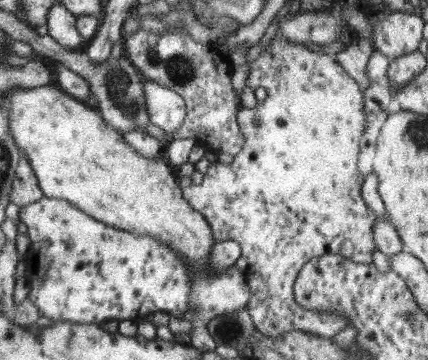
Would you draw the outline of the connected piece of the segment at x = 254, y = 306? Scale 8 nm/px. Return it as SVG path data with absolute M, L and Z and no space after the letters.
M279 33L272 39L270 45L266 46L262 54L255 61L249 63L246 85L254 89L256 87L264 87L266 89L266 99L253 109L243 109L238 114L238 124L241 125L242 132L245 133L246 137L246 144L242 152L234 156L232 163L220 163L218 161L212 163L204 174L200 185L190 185L190 187L184 187L181 191L184 199L208 220L217 242L234 240L241 244L242 255L248 260L249 266L244 274L249 276L250 291L252 292L252 297L248 304L248 313L250 313L250 317L252 317L258 332L278 337L280 334L290 330L302 330L326 338L332 338L349 325L348 318L340 314L334 314L334 312L319 312L318 310L303 308L295 297L294 285L299 277L301 268L310 260L322 255L338 254L344 256L345 259L352 260L353 263L373 263L373 253L377 250L376 236L373 232L373 227L376 225L376 214L365 203L364 197L361 196L362 181L364 179L360 179L360 175L358 175L360 141L368 126L366 114L364 114L363 90L353 76L334 59L334 56L311 51L306 46L301 45L301 43L290 41L290 39L286 39L285 36Z

